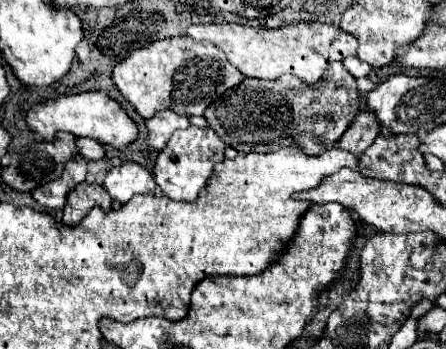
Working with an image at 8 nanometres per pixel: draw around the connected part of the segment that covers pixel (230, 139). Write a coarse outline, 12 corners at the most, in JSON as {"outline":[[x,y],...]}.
{"outline":[[337,61],[315,85],[243,79],[209,105],[239,153],[321,155],[357,113]]}

